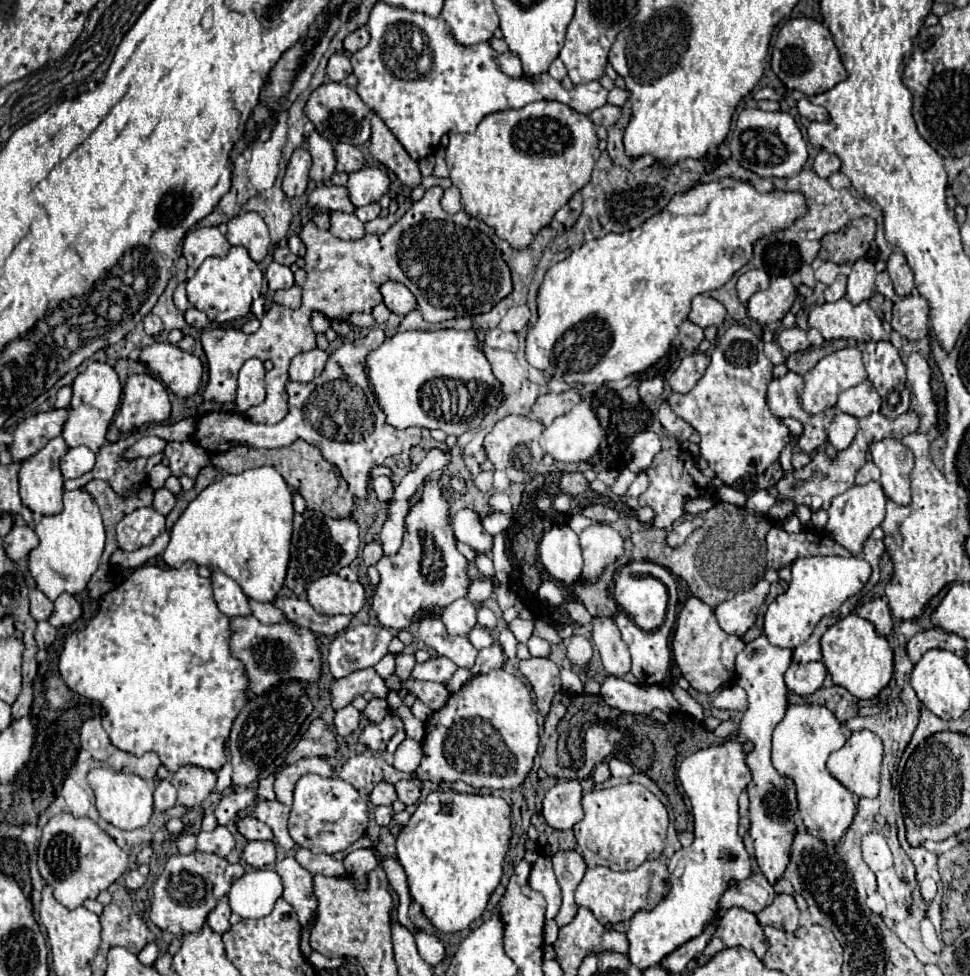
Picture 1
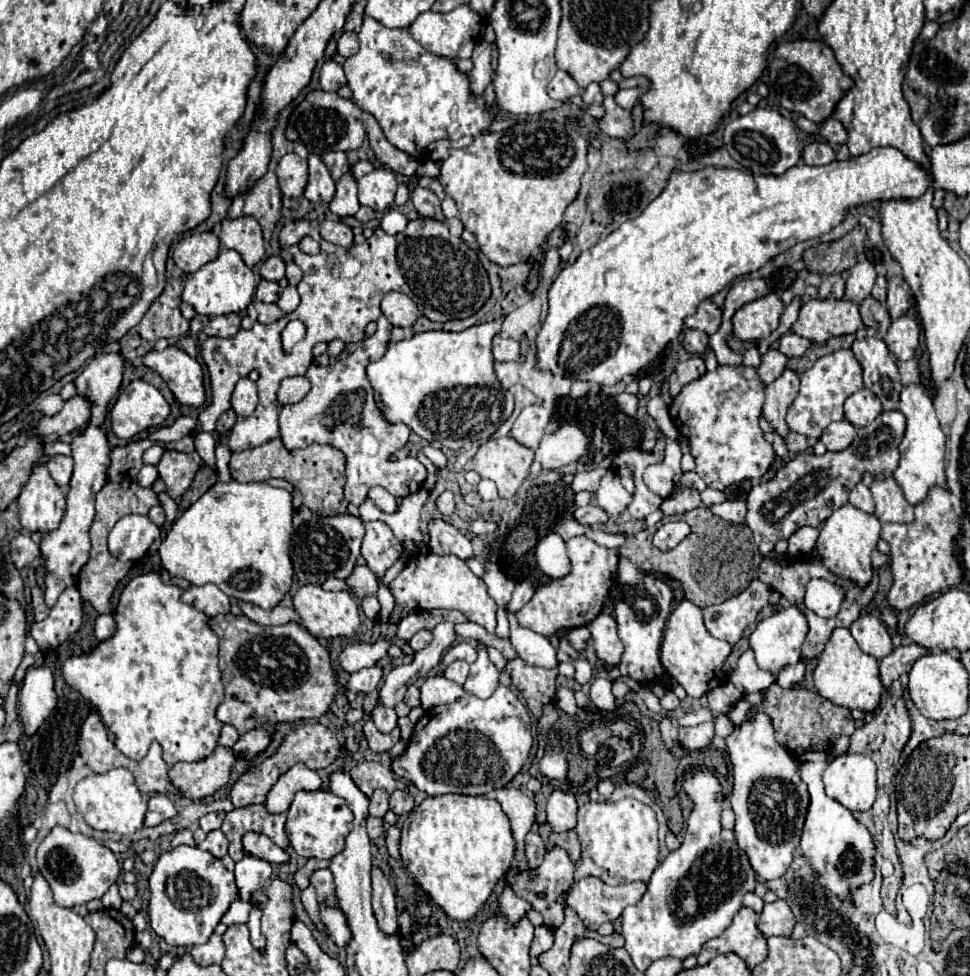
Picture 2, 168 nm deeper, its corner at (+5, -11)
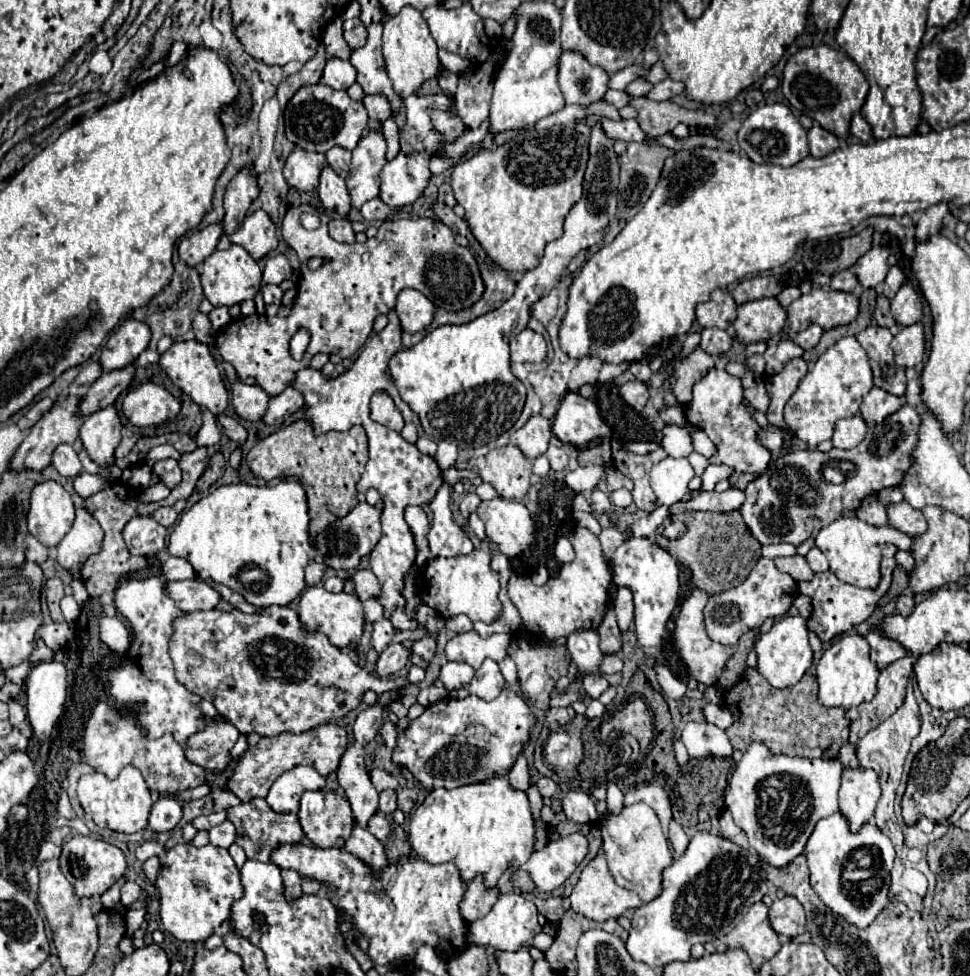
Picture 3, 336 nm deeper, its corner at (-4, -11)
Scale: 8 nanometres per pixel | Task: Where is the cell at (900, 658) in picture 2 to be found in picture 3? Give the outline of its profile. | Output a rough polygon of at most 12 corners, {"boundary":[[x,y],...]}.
{"boundary":[[916,655],[884,667],[872,701],[848,709],[850,743],[888,719],[906,695]]}

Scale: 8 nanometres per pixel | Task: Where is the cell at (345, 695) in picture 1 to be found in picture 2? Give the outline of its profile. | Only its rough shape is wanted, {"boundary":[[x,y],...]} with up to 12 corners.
{"boundary":[[381,665],[355,671],[347,689],[369,693],[383,677]]}

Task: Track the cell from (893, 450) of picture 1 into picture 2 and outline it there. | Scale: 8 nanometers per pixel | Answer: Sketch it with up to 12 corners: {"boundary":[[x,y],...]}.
{"boundary":[[893,477],[875,479],[871,493],[881,523],[911,523],[913,507]]}

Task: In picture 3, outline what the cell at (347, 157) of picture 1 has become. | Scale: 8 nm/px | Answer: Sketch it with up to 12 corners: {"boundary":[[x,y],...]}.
{"boundary":[[342,147],[326,153],[328,165],[342,177],[348,177],[352,153]]}

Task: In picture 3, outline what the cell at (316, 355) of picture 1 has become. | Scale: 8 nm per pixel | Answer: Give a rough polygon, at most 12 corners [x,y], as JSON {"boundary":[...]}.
{"boundary":[[296,387],[270,399],[266,425],[282,425],[302,409],[304,395]]}

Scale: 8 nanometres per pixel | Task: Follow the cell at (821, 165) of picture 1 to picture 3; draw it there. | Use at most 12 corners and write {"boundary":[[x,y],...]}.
{"boundary":[[814,125],[808,131],[810,155],[820,159],[840,147],[830,131]]}

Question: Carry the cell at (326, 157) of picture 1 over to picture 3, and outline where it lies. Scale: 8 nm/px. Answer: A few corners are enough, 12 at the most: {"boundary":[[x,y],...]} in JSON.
{"boundary":[[324,165],[318,185],[326,209],[346,215],[350,197],[344,179]]}

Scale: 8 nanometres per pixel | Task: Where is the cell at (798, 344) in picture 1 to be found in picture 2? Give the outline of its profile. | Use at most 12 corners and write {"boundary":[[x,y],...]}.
{"boundary":[[795,333],[779,339],[779,351],[787,357],[799,357],[811,341]]}

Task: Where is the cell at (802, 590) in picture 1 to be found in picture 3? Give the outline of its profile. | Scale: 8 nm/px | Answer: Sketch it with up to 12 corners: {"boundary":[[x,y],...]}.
{"boundary":[[778,619],[756,643],[758,671],[784,689],[812,665],[808,625]]}

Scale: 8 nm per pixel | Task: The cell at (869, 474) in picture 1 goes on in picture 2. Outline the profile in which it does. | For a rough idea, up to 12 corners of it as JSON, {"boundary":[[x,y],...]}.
{"boundary":[[863,483],[849,493],[853,507],[873,513],[871,491]]}

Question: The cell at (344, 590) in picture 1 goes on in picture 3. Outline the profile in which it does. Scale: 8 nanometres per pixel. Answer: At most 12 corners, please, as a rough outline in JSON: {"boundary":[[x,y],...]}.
{"boundary":[[310,585],[298,615],[336,647],[362,637],[358,595]]}

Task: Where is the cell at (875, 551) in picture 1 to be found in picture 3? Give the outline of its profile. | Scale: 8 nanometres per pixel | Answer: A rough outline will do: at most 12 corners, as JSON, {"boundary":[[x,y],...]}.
{"boundary":[[894,545],[882,549],[878,589],[842,583],[832,571],[798,583],[812,599],[808,629],[822,643],[866,621],[888,591]]}

